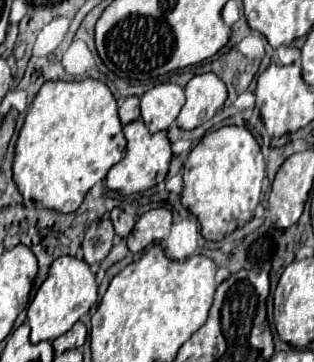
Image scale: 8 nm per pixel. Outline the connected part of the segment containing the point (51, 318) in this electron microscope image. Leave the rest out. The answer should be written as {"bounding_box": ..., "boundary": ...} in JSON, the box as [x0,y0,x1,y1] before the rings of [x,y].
{"bounding_box":[27,257,98,343],"boundary":[[[58,257],[42,287],[36,291],[30,307],[27,307],[27,319],[32,333],[30,341],[40,343],[40,341],[54,341],[54,337],[60,337],[62,333],[70,331],[76,321],[80,321],[90,307],[96,303],[98,287],[94,283],[94,273],[90,271],[86,261],[80,261],[76,257]]]}

